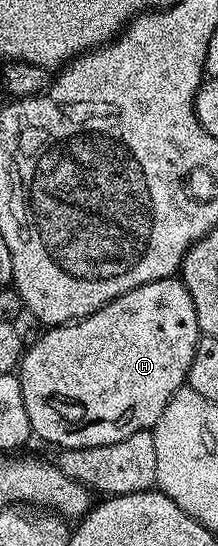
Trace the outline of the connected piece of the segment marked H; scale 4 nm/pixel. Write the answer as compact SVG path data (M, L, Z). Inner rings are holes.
M172 277L158 279L152 283L141 285L113 302L107 303L99 311L73 323L64 323L58 327L44 330L39 338L24 350L17 368L21 397L25 401L25 413L29 413L29 425L36 436L39 435L47 443L52 443L55 449L72 447L85 449L97 445L113 445L117 441L125 441L125 437L133 437L133 433L154 428L156 421L161 417L165 405L187 382L189 365L193 361L193 353L197 349L201 332L197 321L197 309L193 309L193 297L189 297L189 289L182 278Z

